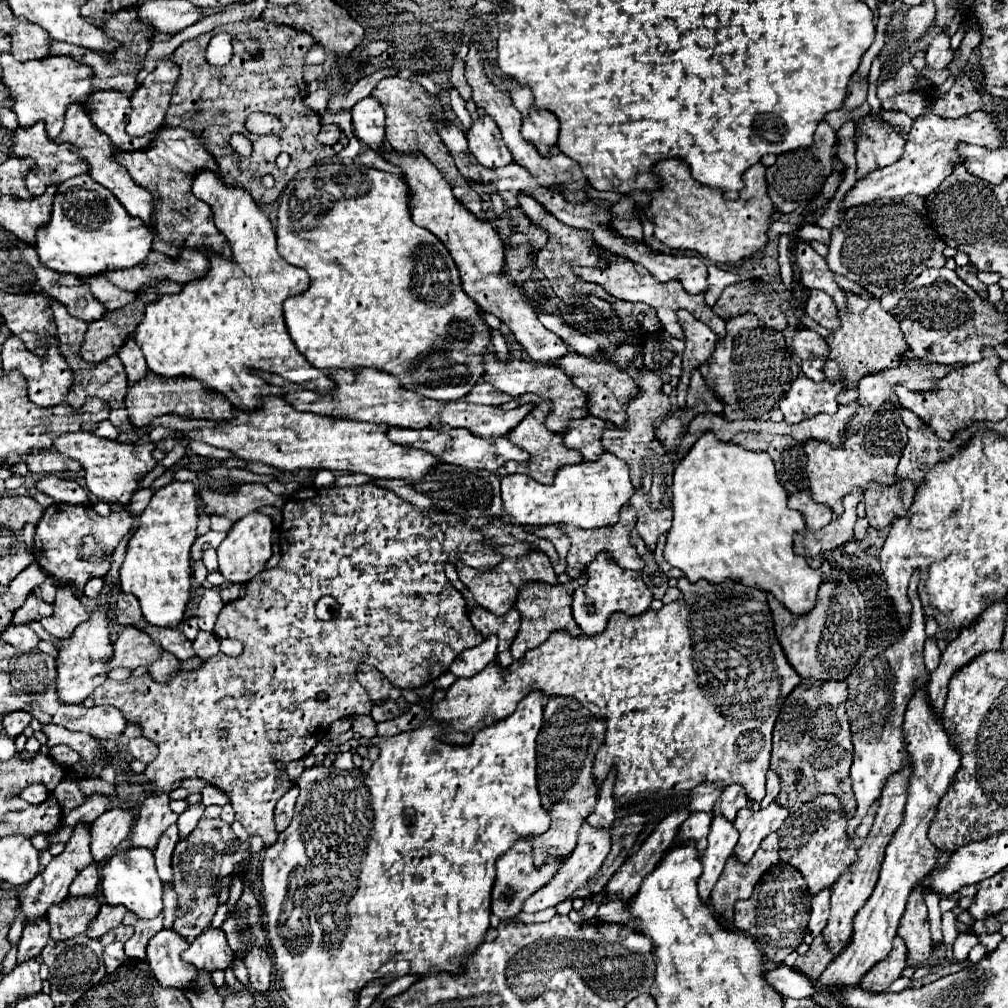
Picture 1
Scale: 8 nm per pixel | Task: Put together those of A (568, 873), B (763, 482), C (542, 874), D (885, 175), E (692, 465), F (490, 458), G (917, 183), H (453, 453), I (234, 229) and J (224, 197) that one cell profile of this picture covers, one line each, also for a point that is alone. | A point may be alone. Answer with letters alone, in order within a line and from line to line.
A
B E
C
D G
F H
I J

